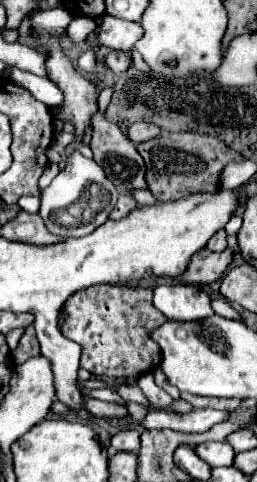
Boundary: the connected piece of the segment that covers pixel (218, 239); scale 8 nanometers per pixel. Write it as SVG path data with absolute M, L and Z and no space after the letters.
M224 229L216 231L216 233L212 235L212 239L208 241L206 247L212 249L212 251L224 251L224 249L226 249L226 231L224 231Z

